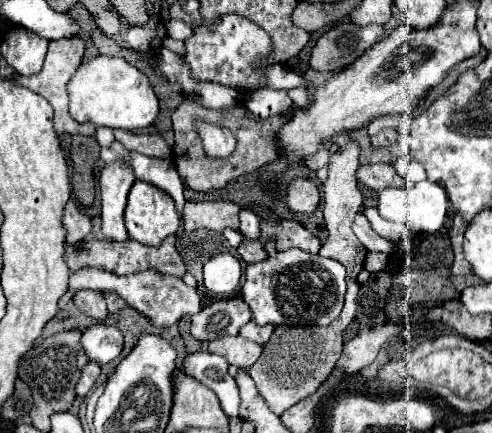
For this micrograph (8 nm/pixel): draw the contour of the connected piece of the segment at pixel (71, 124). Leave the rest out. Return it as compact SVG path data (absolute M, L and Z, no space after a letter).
M76 36L76 38L62 38L62 40L54 40L54 50L48 50L48 56L44 60L44 68L36 74L36 76L16 76L16 82L20 86L30 88L32 92L42 94L54 108L54 128L58 134L82 134L82 136L94 136L96 126L92 124L80 124L76 122L70 112L68 112L68 94L66 94L66 84L70 80L70 76L76 72L76 68L80 66L84 56L84 42Z

